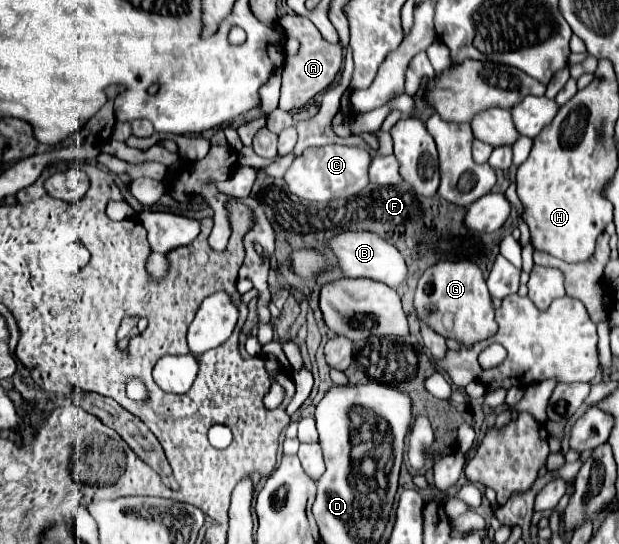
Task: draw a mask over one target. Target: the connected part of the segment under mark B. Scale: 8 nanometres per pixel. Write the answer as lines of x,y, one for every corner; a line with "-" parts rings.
345,231
345,233
331,237
327,241
327,245
333,251
333,255
337,259
337,267
341,269
341,273
345,277
367,277
367,279
381,281
389,287
397,287
407,275
407,265
405,265
403,255
393,245
383,241
377,233

